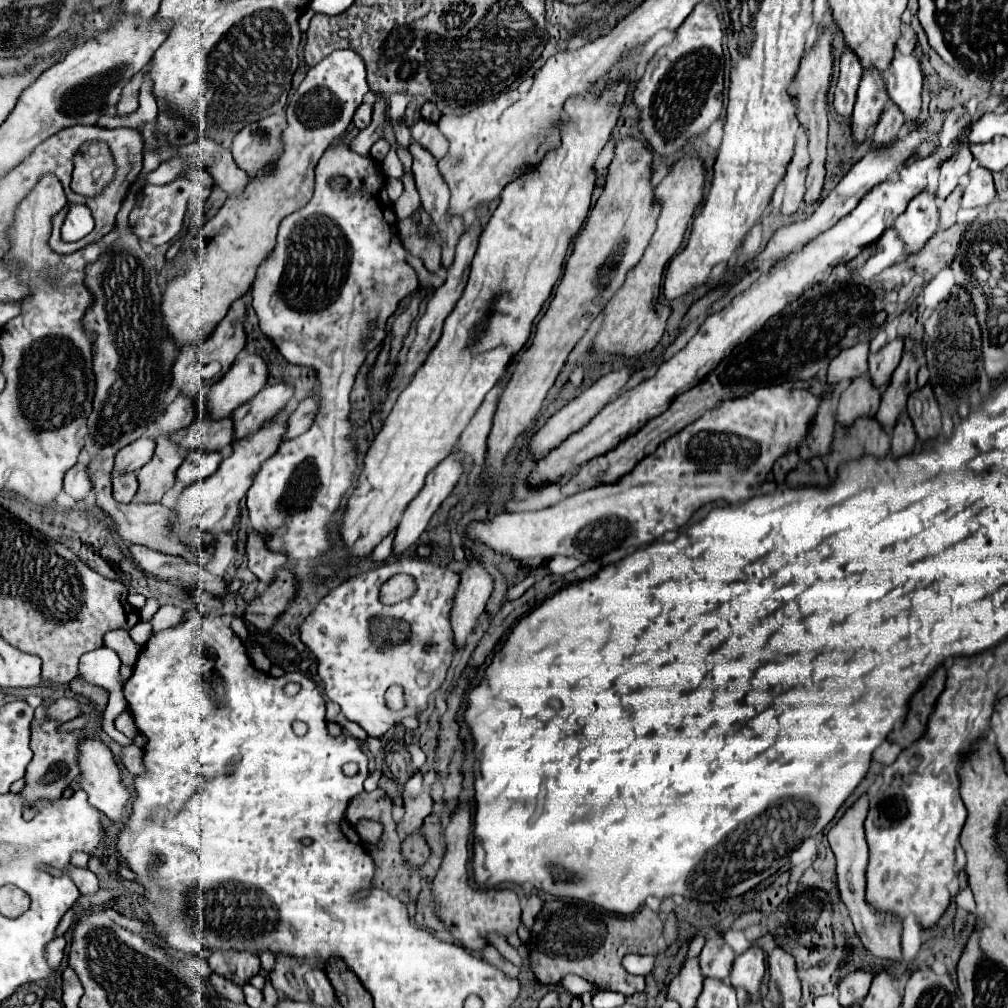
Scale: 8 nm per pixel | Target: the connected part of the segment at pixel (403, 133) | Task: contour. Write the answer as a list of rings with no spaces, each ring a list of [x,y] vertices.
[[[401,120],[400,123],[394,125],[391,124],[394,129],[396,140],[399,144],[403,144],[405,148],[409,146],[409,138],[411,138],[411,130],[409,130],[409,126],[405,124],[405,120]]]

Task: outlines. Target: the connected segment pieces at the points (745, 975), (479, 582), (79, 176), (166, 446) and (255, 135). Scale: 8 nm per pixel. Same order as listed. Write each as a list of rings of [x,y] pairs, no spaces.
[[[751,946],[739,954],[733,964],[731,984],[747,992],[751,1002],[761,1002],[761,980],[765,976],[765,954],[759,946]]]
[[[471,562],[461,572],[461,584],[455,596],[451,612],[451,626],[455,632],[455,646],[465,646],[467,636],[473,632],[477,618],[481,616],[485,602],[493,590],[493,578],[479,562]]]
[[[95,140],[75,152],[75,170],[71,190],[83,196],[99,196],[115,178],[115,162],[107,144]]]
[[[159,436],[155,442],[157,448],[151,462],[137,472],[139,502],[161,502],[163,494],[173,488],[175,472],[185,458],[185,452],[177,444],[171,444],[169,436]]]
[[[275,114],[255,124],[247,124],[233,140],[233,158],[249,176],[265,170],[281,154],[281,132],[285,130],[285,116]]]

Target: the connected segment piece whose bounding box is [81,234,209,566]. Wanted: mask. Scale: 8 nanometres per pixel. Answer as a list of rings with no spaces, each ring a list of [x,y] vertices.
[[[121,234],[111,246],[103,250],[103,256],[95,260],[95,264],[87,266],[87,288],[93,294],[93,304],[87,308],[81,324],[83,328],[93,334],[95,342],[91,344],[93,352],[93,372],[95,372],[95,400],[93,400],[93,414],[87,418],[89,434],[85,436],[85,450],[91,454],[91,462],[87,464],[87,474],[93,484],[93,492],[97,494],[97,506],[113,520],[117,534],[131,544],[143,544],[157,552],[183,556],[187,560],[195,560],[197,564],[205,564],[209,558],[209,552],[203,552],[201,556],[189,552],[183,544],[177,540],[171,540],[167,536],[167,510],[161,504],[119,504],[111,496],[111,470],[113,460],[119,448],[135,442],[141,438],[149,426],[151,420],[155,420],[157,406],[163,404],[165,394],[171,384],[171,366],[177,358],[177,344],[167,336],[161,316],[159,316],[159,300],[161,300],[161,288],[157,284],[157,272],[153,264],[149,262],[149,256],[143,252],[139,238],[135,234]]]

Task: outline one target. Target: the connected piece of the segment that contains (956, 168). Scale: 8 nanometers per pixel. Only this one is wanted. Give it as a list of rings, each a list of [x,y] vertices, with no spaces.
[[[967,146],[967,148],[959,148],[959,152],[955,152],[955,156],[951,156],[951,160],[947,160],[947,164],[943,164],[941,176],[939,176],[937,198],[943,200],[943,198],[947,198],[953,192],[953,188],[969,172],[971,160],[973,160],[973,156],[971,156],[969,146]]]

